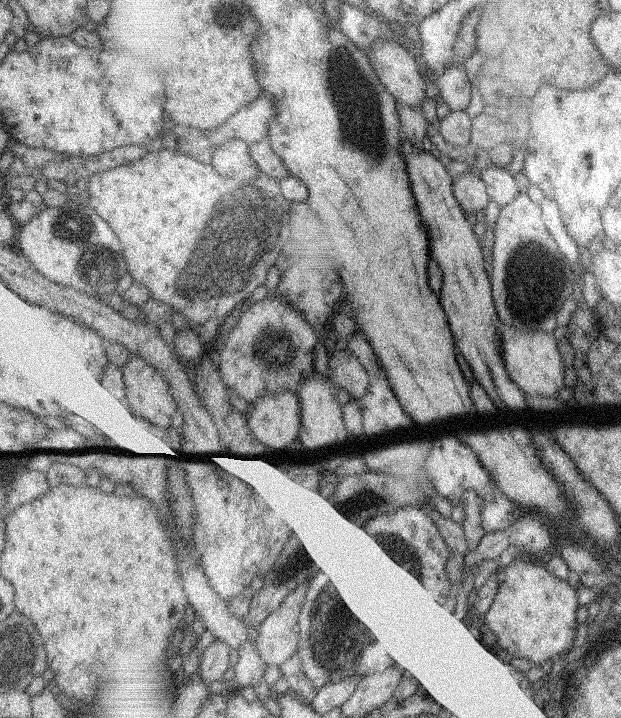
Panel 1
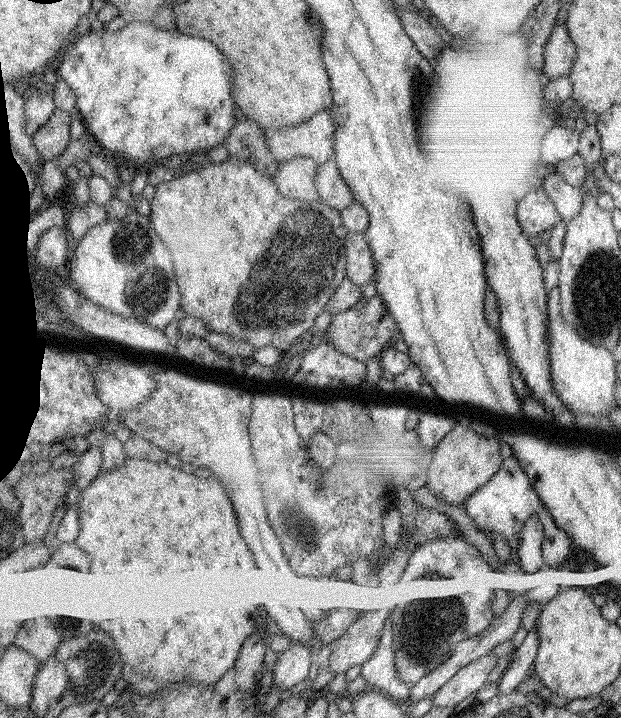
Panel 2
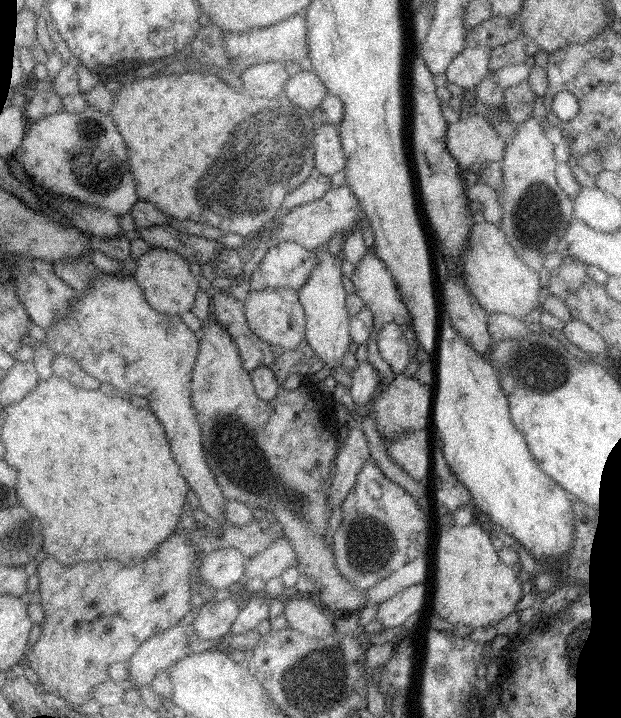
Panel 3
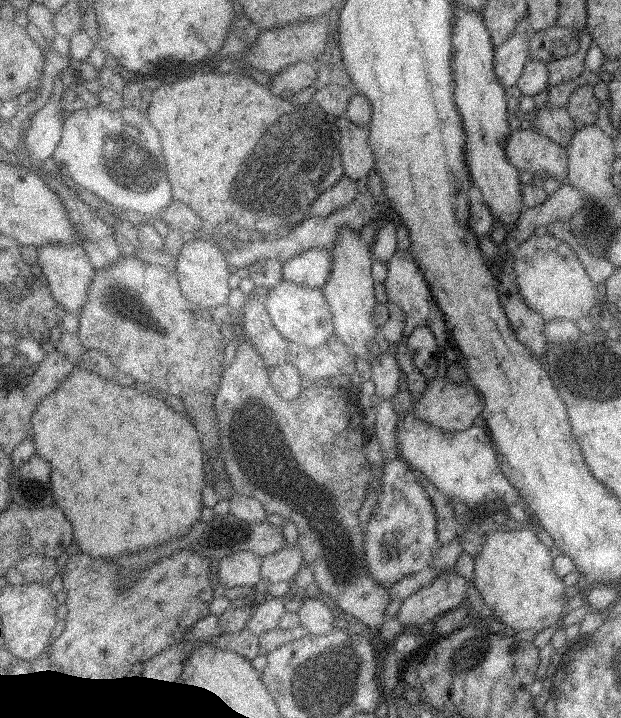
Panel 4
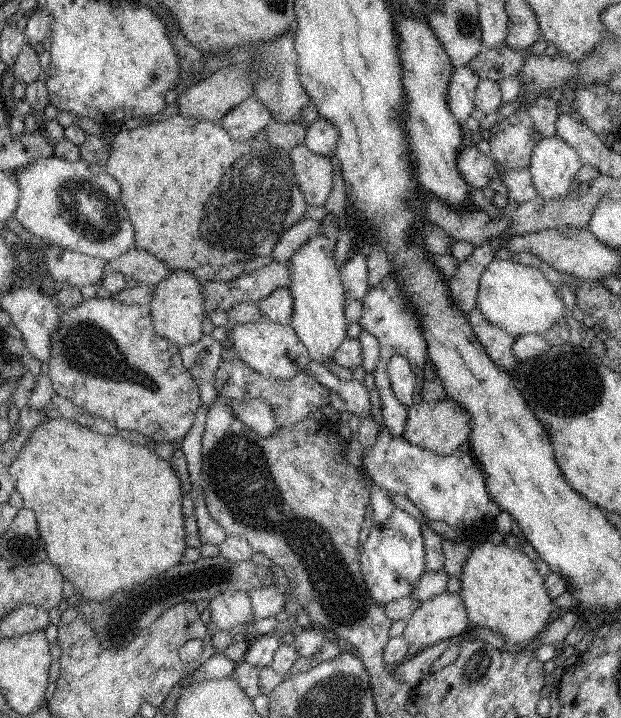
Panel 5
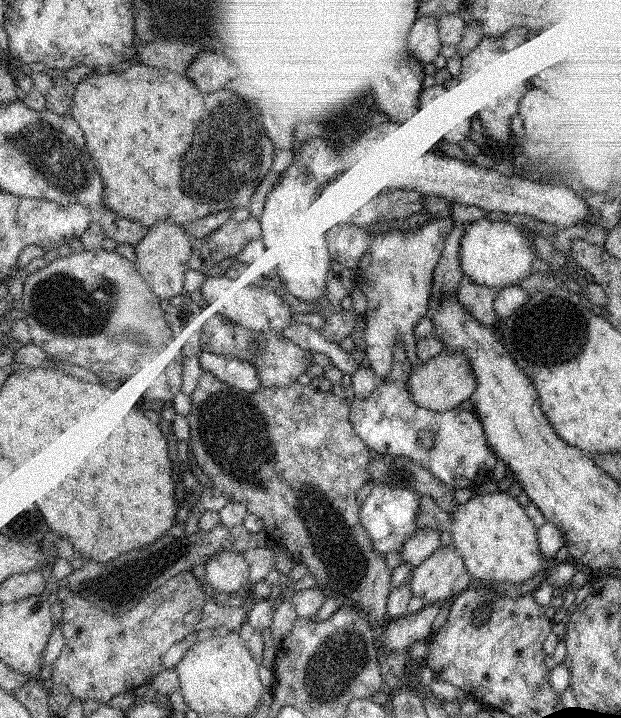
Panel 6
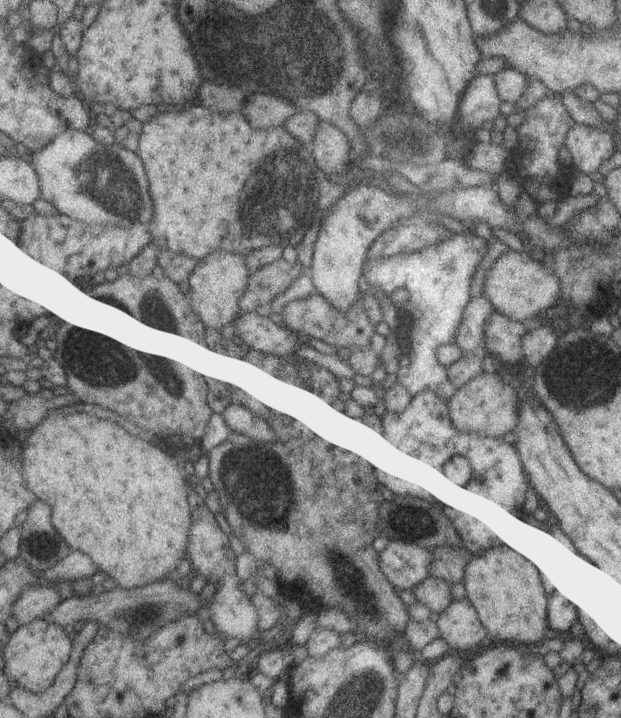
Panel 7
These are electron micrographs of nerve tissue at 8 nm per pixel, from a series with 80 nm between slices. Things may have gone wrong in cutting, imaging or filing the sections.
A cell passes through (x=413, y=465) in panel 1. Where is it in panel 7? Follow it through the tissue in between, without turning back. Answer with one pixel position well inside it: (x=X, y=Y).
(x=486, y=406)

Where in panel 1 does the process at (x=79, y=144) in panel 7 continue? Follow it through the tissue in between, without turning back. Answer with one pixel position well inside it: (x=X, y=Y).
(x=72, y=245)

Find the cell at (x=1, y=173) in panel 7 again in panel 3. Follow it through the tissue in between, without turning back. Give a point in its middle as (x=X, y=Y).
(x=8, y=130)

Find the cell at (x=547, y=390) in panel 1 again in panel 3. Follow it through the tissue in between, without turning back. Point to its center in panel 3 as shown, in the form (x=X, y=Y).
(x=490, y=271)

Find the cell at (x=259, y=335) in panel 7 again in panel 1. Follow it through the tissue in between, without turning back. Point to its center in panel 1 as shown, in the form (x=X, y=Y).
(x=276, y=420)

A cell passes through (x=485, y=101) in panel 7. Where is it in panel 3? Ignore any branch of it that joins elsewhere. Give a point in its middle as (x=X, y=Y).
(x=444, y=42)

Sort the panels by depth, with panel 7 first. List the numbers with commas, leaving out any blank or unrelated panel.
7, 6, 5, 4, 3, 2, 1

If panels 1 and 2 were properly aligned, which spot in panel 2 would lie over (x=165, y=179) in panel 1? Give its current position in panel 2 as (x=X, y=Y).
(x=231, y=191)

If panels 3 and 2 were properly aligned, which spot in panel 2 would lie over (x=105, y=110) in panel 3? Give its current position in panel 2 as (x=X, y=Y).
(x=142, y=217)

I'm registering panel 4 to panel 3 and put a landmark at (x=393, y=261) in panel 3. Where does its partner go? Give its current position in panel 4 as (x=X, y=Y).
(x=423, y=267)

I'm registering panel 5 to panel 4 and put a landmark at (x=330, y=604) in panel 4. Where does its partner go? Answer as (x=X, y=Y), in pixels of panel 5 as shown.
(x=327, y=638)

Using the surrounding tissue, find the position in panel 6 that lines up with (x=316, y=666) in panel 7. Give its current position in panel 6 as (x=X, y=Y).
(x=300, y=620)

